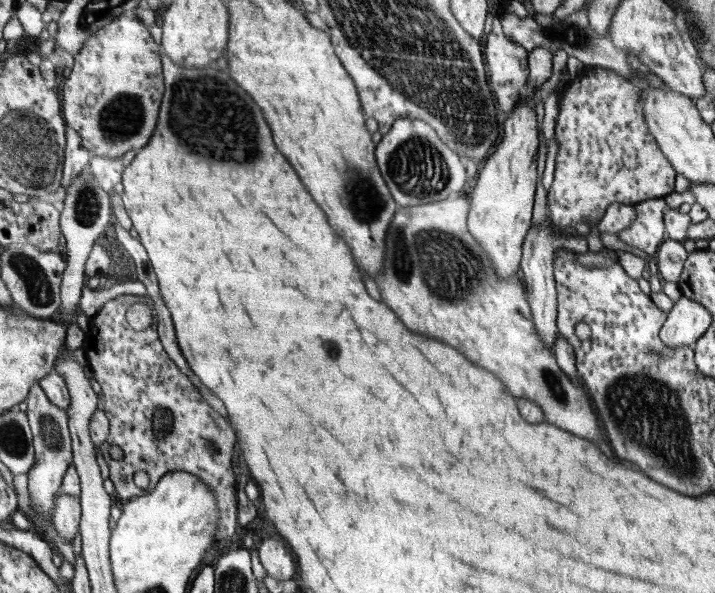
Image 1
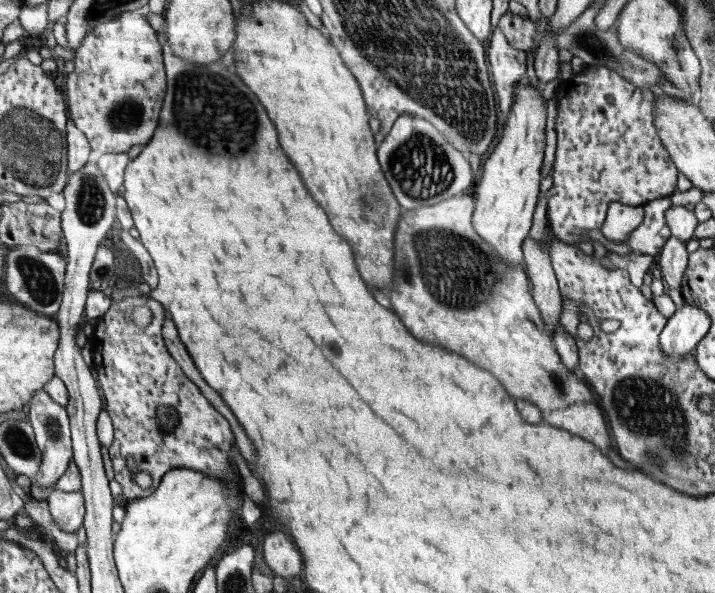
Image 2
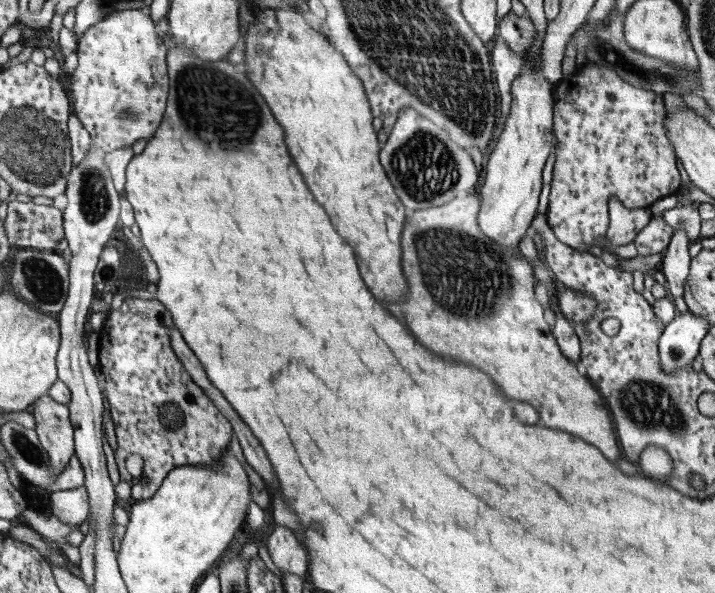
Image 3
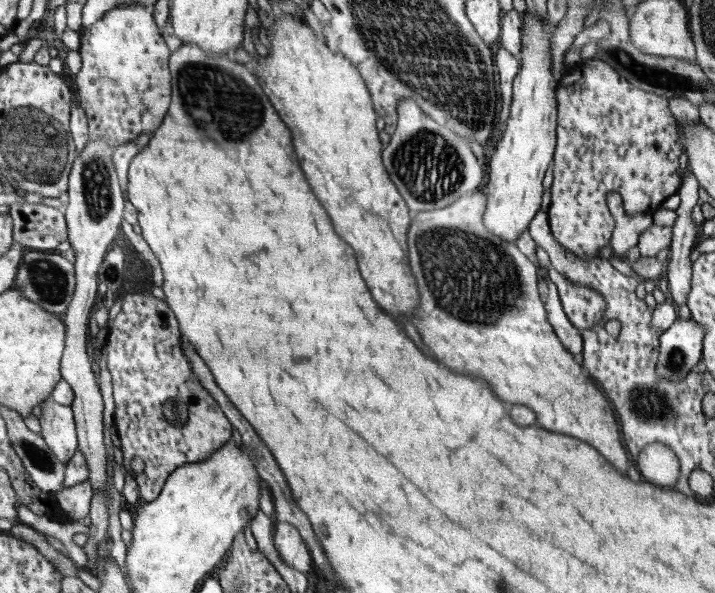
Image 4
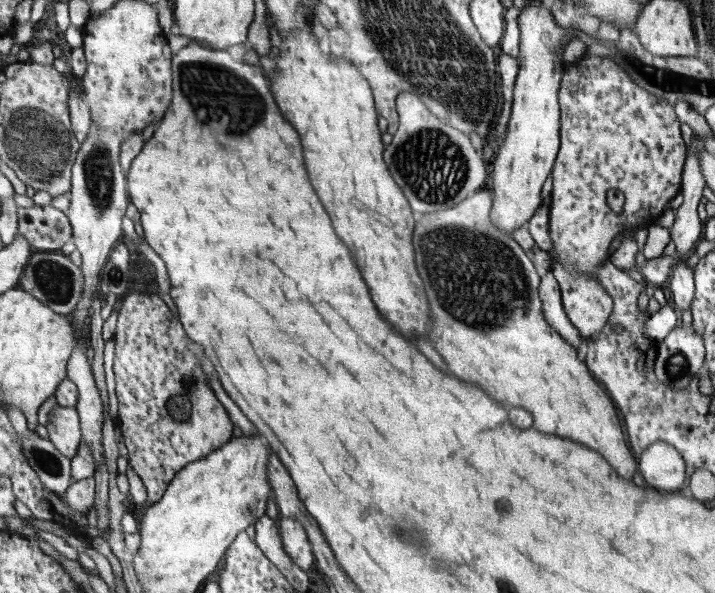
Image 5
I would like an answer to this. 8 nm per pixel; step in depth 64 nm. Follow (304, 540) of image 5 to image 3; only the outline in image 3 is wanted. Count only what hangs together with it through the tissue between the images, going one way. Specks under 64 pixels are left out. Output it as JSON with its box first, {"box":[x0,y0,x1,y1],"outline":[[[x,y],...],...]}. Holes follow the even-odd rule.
{"box":[267,526,309,575],"outline":[[[276,526],[274,532],[268,538],[267,549],[274,564],[281,572],[291,572],[292,574],[304,575],[309,570],[308,550],[303,543],[296,538],[294,530],[286,528],[286,526]]]}

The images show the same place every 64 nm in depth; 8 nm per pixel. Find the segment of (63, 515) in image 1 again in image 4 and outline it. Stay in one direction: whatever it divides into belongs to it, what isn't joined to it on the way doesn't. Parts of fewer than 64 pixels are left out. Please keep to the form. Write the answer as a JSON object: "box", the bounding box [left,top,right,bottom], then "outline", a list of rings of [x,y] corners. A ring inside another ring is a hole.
{"box":[53,479,93,523],"outline":[[[87,479],[80,484],[64,488],[53,495],[66,523],[76,523],[82,521],[85,516],[89,516],[93,498],[90,480]]]}

